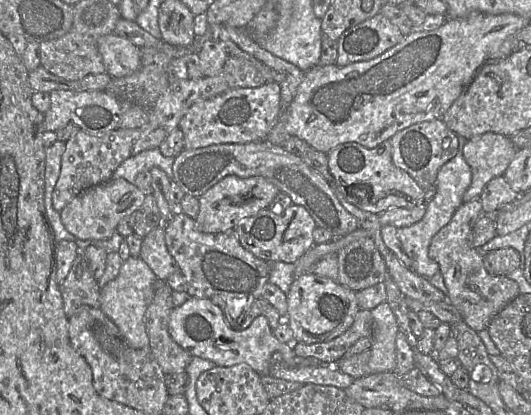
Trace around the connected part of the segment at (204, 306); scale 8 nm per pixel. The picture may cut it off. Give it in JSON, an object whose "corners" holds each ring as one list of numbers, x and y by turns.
{"corners":[[190,297,179,307,174,307,169,318,169,334,172,339,192,357,200,357,214,362,217,366,248,364,260,376,269,375,271,358,275,352,282,356,288,367,317,366,316,358,297,356,292,344,282,343,275,338,264,316,257,316,244,330,233,329,226,321,223,311,209,298]]}

